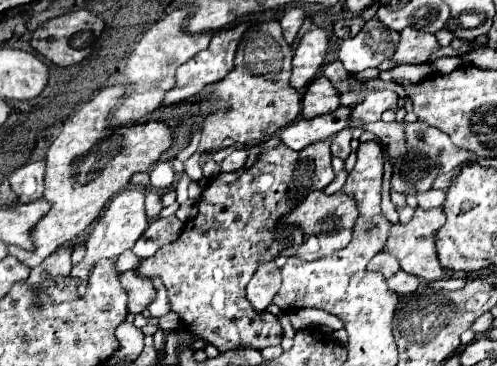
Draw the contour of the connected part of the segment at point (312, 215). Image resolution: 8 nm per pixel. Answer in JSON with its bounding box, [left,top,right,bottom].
[280,190,358,260]

